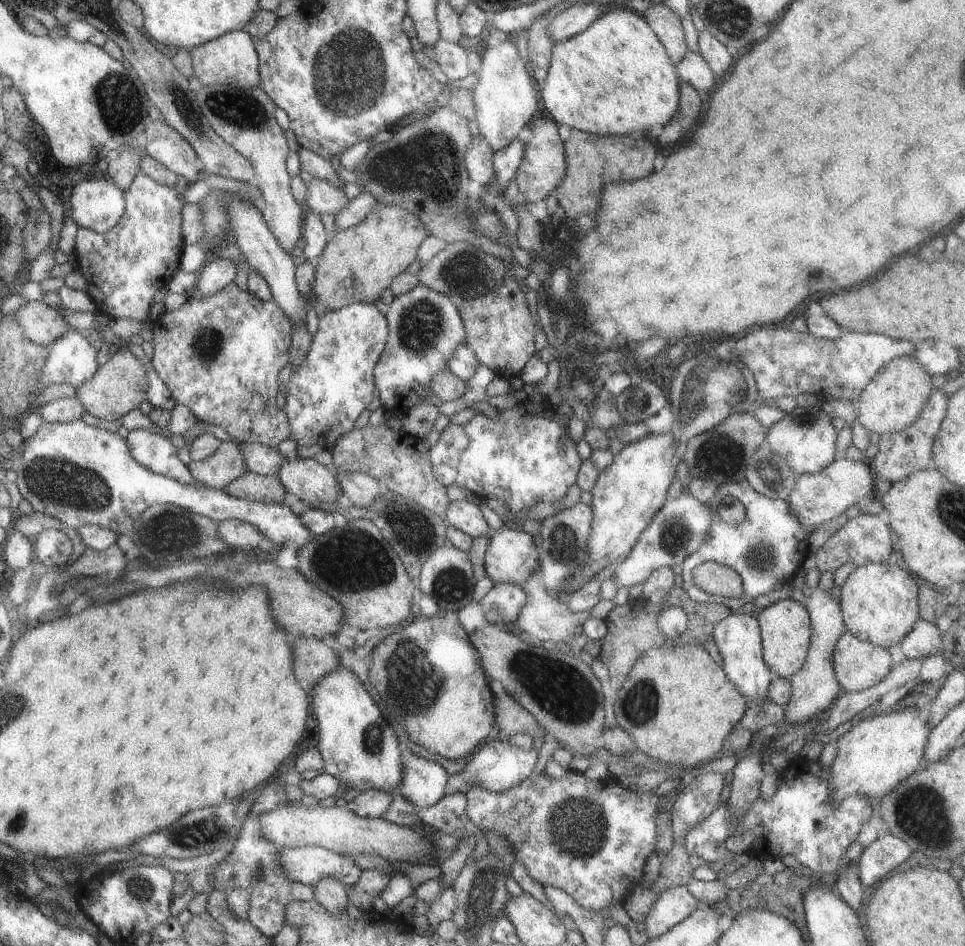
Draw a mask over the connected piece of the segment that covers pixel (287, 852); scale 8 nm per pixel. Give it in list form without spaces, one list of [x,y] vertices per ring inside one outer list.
[[[311,845],[280,847],[276,866],[288,880],[310,886],[312,890],[326,876],[334,876],[350,888],[363,872],[346,855]]]

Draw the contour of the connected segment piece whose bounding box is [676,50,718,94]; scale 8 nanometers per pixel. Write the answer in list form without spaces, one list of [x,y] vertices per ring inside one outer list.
[[[688,50],[684,59],[676,66],[678,79],[690,84],[696,91],[712,92],[718,84],[715,74],[698,52]]]

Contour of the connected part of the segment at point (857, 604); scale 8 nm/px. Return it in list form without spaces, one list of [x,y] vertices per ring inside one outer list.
[[[870,562],[854,568],[842,586],[839,604],[846,631],[879,647],[898,645],[920,619],[920,584],[901,563],[889,565],[887,562]]]

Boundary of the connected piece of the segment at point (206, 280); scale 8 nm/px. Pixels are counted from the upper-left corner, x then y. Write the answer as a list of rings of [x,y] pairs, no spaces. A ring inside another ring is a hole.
[[[215,259],[206,263],[206,268],[200,276],[200,282],[196,282],[196,288],[188,292],[187,297],[212,296],[228,284],[234,282],[238,274],[238,260],[233,259]]]

